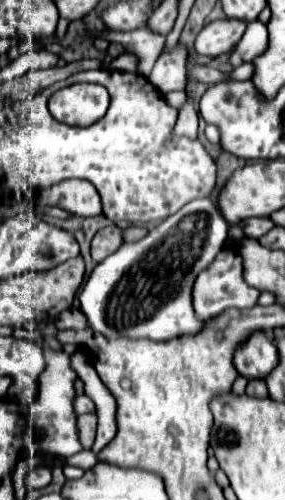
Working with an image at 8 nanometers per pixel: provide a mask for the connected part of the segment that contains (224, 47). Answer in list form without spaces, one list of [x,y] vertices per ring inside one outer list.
[[[222,18],[206,24],[196,38],[196,52],[202,56],[220,56],[230,52],[246,30],[244,20]]]

